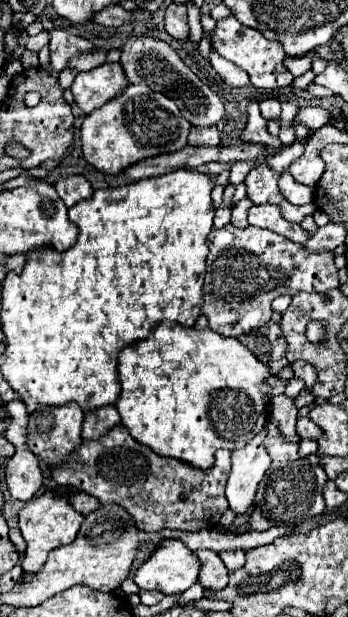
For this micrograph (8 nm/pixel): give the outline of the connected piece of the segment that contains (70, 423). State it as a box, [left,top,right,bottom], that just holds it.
[27,402,83,466]

